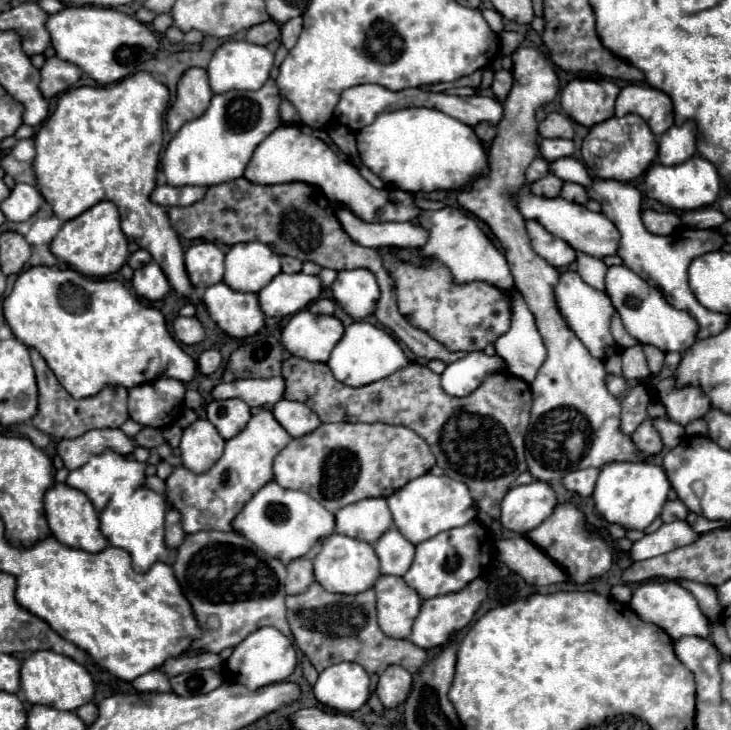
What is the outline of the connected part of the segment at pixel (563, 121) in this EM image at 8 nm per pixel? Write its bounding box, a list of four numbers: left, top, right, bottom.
[539,114,573,138]

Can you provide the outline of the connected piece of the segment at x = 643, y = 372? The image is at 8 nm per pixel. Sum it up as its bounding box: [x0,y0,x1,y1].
[621,344,651,380]

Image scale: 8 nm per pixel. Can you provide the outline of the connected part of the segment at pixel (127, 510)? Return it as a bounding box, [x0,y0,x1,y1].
[101,482,177,572]

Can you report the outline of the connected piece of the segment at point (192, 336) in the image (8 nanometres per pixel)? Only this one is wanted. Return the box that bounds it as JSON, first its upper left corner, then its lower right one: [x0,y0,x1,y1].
[173,316,205,344]

